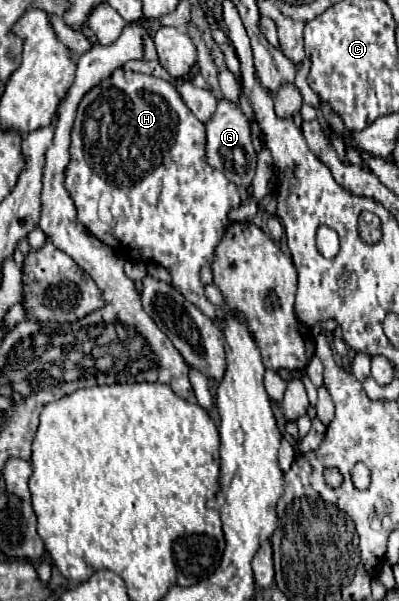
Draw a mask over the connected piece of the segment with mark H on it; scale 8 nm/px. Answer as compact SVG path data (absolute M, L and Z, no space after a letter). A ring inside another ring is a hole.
M117 69L81 99L75 129L71 131L67 191L75 201L79 221L97 239L115 249L125 261L163 265L173 279L173 287L217 323L219 309L205 297L199 271L213 263L215 247L229 225L229 211L239 207L241 201L237 187L221 171L209 167L205 159L205 125L189 111L173 83Z

